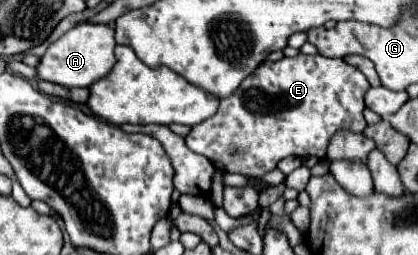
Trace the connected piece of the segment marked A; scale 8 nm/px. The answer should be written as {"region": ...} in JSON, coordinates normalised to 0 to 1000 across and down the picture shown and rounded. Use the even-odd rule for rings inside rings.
{"region":[[[184,94],[156,125],[136,165],[127,165],[89,251],[89,306],[127,329],[151,329],[156,345],[218,337],[237,306],[256,298],[275,251],[275,149],[270,118],[246,94]]]}

